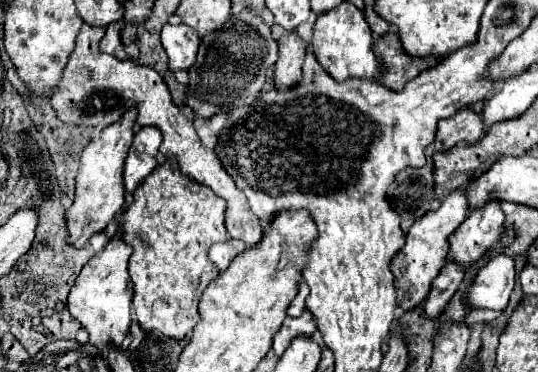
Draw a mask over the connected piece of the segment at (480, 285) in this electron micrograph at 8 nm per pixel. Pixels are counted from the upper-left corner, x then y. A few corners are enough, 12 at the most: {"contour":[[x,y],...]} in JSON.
{"contour":[[492,256],[466,294],[468,308],[504,310],[514,260]]}

